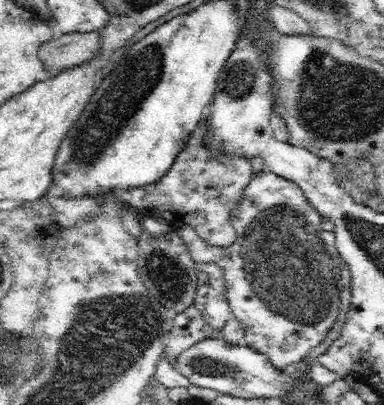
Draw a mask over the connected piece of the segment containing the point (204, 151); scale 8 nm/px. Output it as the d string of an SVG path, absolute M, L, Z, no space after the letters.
M207 110L205 117L198 123L184 149L176 155L172 167L160 181L132 187L128 208L145 216L160 216L174 224L191 225L199 238L210 245L228 247L235 242L237 234L230 221L232 211L242 201L244 189L250 183L253 169L251 161L237 153L217 153L207 145Z

